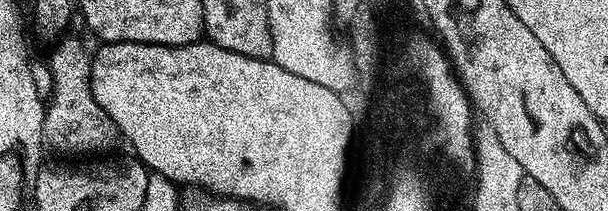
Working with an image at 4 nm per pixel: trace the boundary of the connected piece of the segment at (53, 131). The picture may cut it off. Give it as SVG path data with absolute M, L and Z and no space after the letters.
M64 36L55 43L56 51L50 57L53 74L53 94L44 111L45 138L64 156L96 156L99 150L108 150L118 142L114 120L94 100L92 91L92 54L76 38Z

